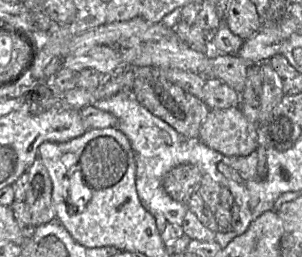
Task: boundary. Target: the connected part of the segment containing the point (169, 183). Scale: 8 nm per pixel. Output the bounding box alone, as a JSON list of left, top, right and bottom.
[163,164,203,204]

